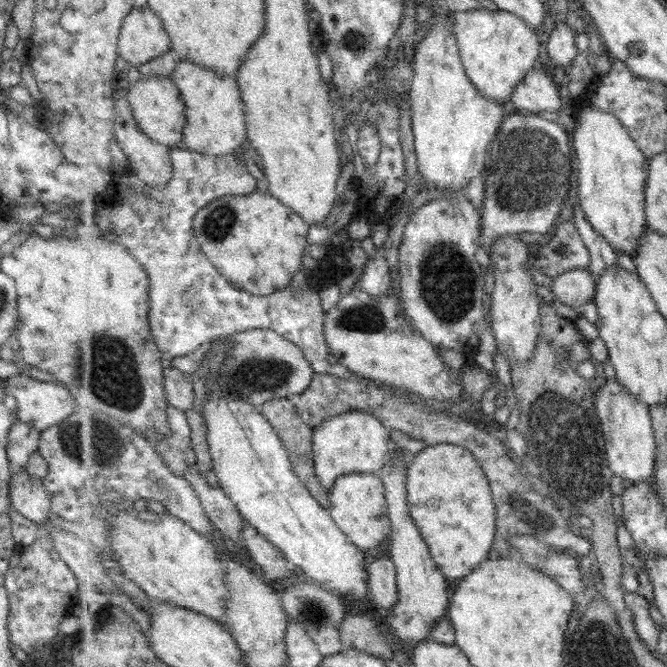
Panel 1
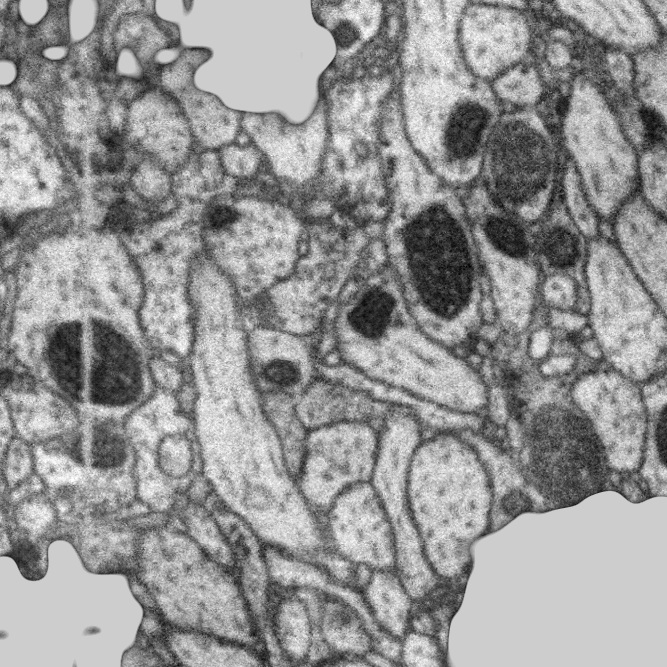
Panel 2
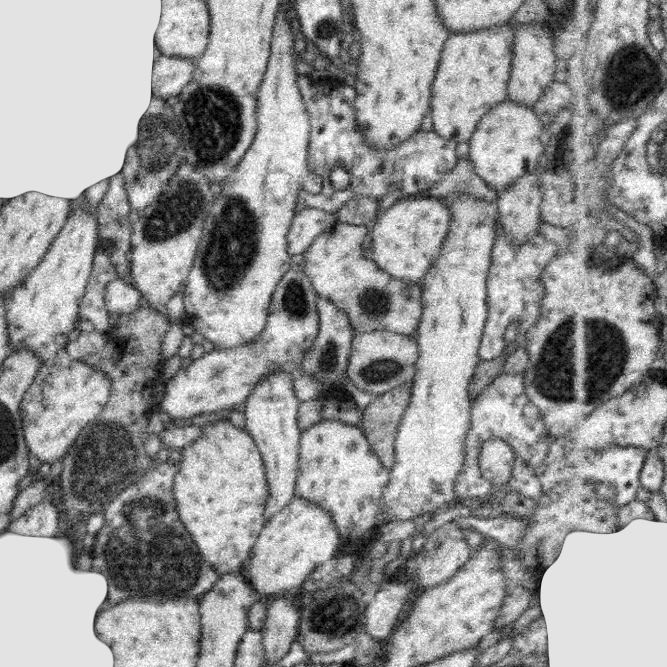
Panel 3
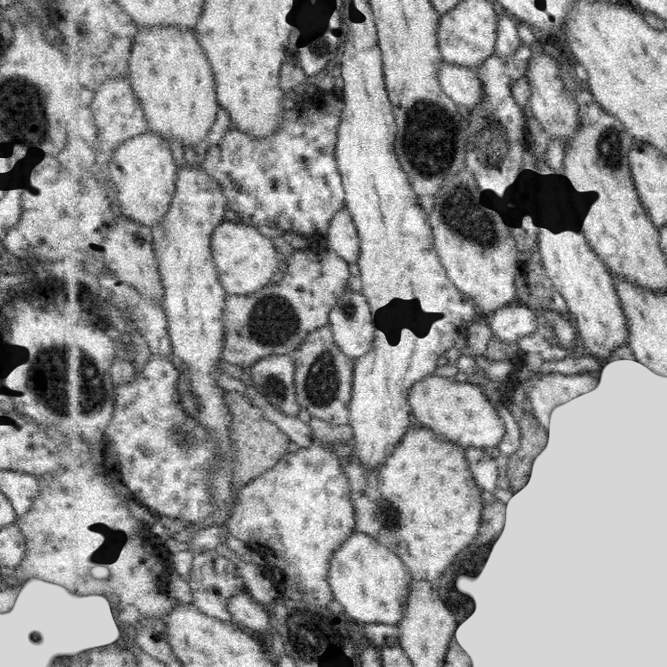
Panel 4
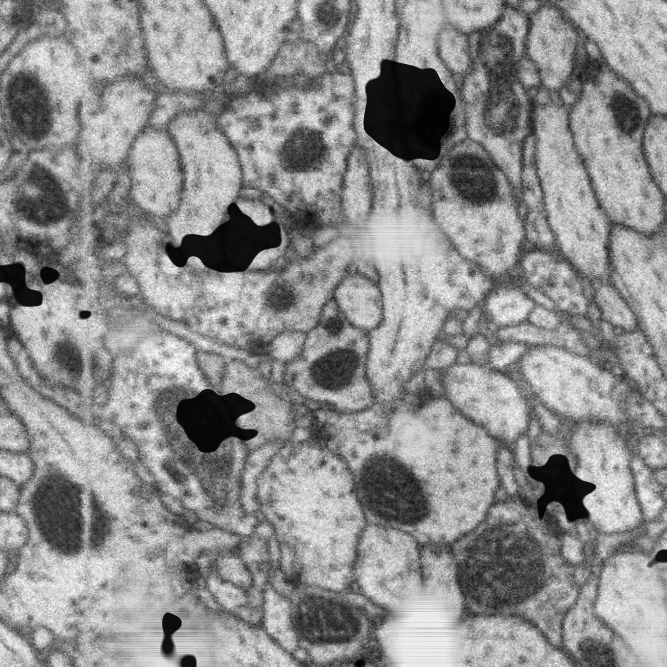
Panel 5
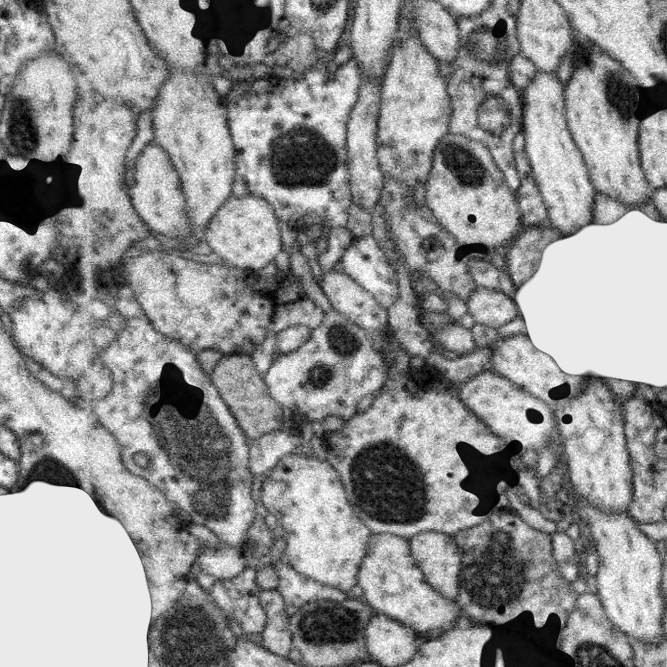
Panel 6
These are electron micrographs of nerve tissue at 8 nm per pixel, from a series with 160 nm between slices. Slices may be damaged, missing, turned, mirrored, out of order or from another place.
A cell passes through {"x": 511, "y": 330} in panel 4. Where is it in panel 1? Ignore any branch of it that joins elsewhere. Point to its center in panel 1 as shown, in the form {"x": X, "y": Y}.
{"x": 578, "y": 288}

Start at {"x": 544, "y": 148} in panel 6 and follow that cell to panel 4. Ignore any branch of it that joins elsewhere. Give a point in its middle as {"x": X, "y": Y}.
{"x": 580, "y": 275}

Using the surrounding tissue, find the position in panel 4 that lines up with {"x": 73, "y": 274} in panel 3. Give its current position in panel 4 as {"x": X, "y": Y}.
{"x": 579, "y": 295}

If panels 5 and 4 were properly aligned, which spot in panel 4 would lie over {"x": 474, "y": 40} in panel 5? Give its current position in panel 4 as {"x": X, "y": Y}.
{"x": 460, "y": 61}

